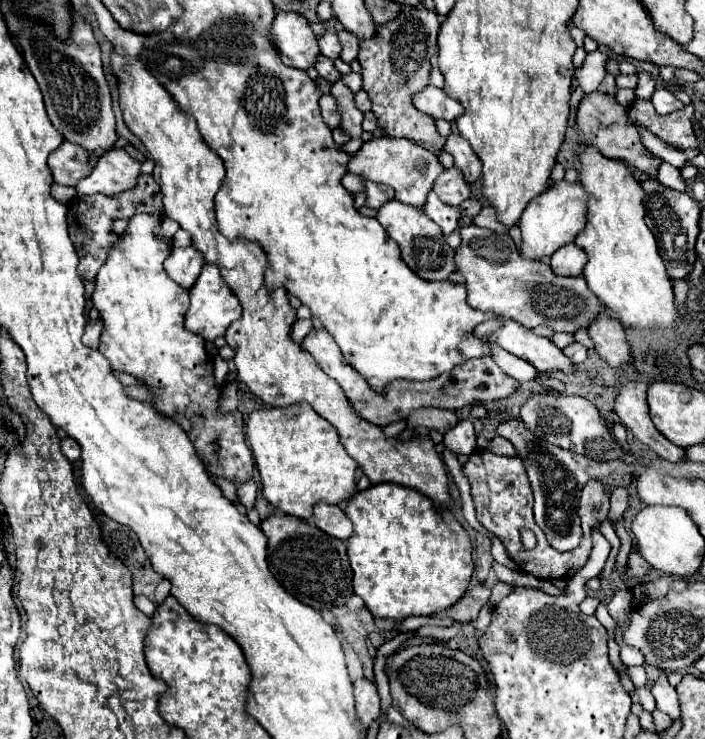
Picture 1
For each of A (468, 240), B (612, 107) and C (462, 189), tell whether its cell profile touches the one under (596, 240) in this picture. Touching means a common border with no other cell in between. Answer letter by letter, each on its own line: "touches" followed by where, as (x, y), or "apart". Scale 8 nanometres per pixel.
A: touches (594, 293)
B: touches (610, 157)
C: apart

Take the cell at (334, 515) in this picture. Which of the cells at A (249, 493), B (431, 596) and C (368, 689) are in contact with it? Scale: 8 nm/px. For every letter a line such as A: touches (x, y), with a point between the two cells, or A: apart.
A: apart
B: touches (351, 523)
C: apart

